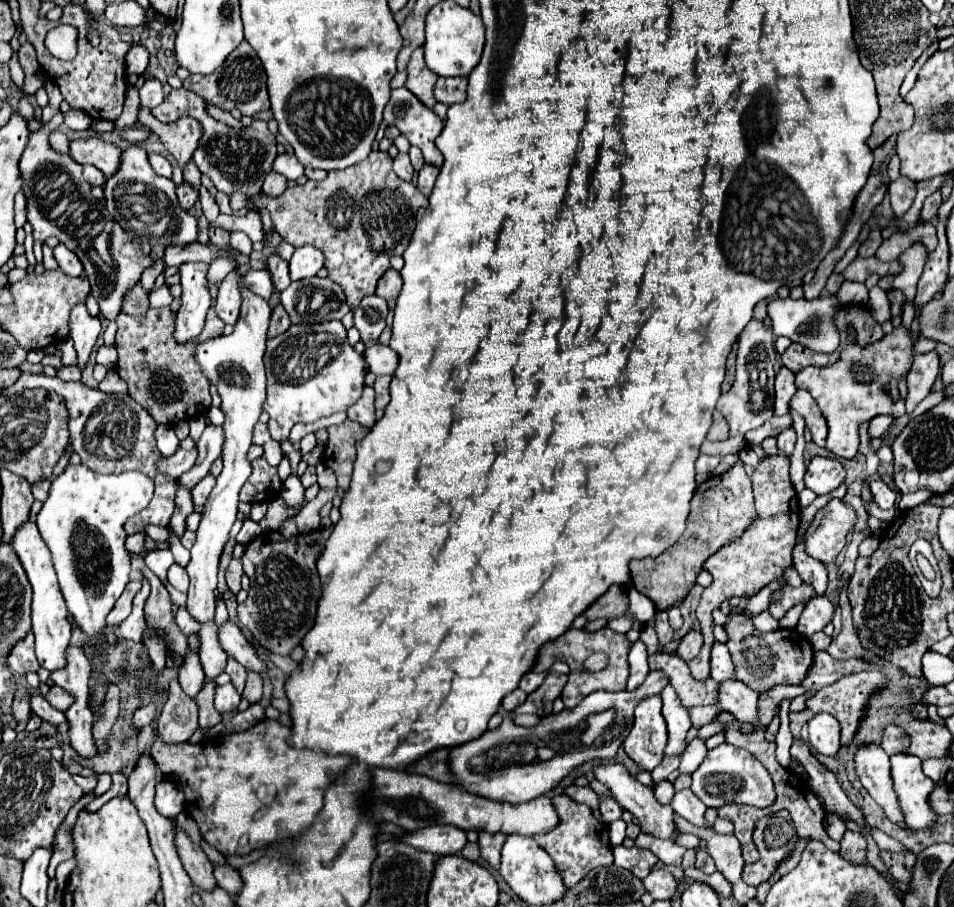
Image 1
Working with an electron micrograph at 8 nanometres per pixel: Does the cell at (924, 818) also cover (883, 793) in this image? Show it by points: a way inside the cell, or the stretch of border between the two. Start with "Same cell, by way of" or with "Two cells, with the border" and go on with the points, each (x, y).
Two cells, with the border (890, 756), (892, 784), (894, 784), (900, 808), (904, 813), (904, 820), (910, 827), (910, 830)

